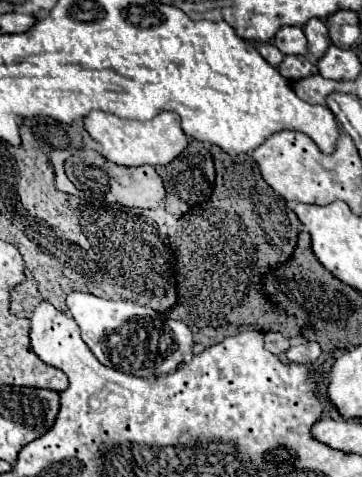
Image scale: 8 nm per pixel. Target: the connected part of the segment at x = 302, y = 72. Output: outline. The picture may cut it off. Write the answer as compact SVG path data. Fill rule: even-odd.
M286 55L282 59L282 63L278 65L278 71L288 81L300 81L300 79L306 79L306 77L318 73L316 65L310 59L306 59L304 55Z

